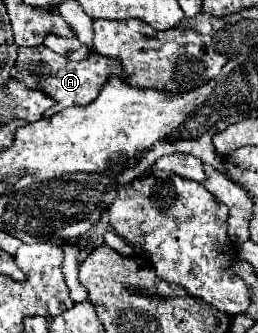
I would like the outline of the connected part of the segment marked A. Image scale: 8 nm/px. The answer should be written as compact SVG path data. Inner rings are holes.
M36 46L36 48L18 48L18 60L16 60L16 78L22 80L28 88L36 88L46 92L50 98L56 100L56 106L50 108L44 116L48 118L50 114L56 114L68 106L84 106L90 104L98 98L98 92L104 88L104 84L110 80L110 76L120 76L120 60L112 60L102 54L90 54L86 60L72 62L66 60L64 56L58 56L46 46Z

